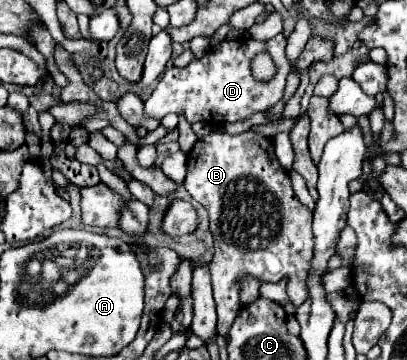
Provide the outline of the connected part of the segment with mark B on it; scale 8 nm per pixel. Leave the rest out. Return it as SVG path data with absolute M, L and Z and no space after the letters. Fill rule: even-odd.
M248 130L238 136L226 132L210 132L200 138L188 152L188 174L184 180L188 194L200 202L210 214L210 232L214 234L214 256L210 260L212 288L218 310L218 334L226 336L232 320L238 314L238 280L240 276L256 276L262 282L286 280L286 292L294 306L306 300L306 274L312 262L314 238L312 238L312 212L306 210L294 196L288 172L278 164L274 154L274 142Z

